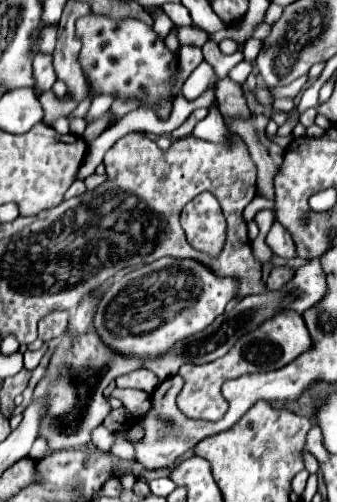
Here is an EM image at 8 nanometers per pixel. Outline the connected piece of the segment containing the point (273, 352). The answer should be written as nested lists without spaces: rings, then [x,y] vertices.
[[[293,311],[279,313],[273,319],[265,321],[259,329],[251,331],[247,337],[241,337],[225,357],[215,359],[207,365],[183,365],[179,369],[179,375],[185,379],[185,385],[177,397],[177,405],[187,417],[217,421],[224,416],[229,406],[221,395],[221,386],[227,379],[235,379],[247,373],[281,369],[287,363],[295,361],[303,351],[307,351],[307,347],[311,347],[311,337],[307,325],[303,323],[303,317],[295,315]]]

